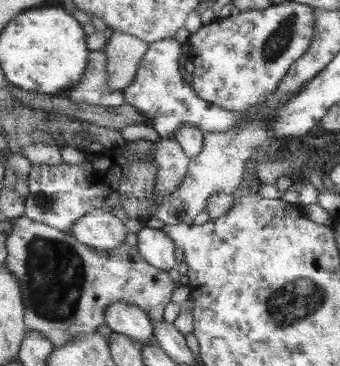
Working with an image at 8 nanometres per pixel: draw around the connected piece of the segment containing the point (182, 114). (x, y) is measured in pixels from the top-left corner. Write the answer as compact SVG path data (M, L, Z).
M174 38L161 40L157 43L151 44L149 51L141 61L141 68L139 68L136 80L132 83L132 86L129 86L122 91L125 94L127 103L136 106L145 118L149 118L148 126L154 128L161 139L174 140L174 136L183 124L197 126L197 128L202 130L204 133L227 132L231 130L233 126L237 126L239 122L245 121L247 119L247 114L253 114L253 112L263 110L263 105L257 105L248 111L233 111L223 108L221 105L211 103L197 95L196 91L193 89L190 78L181 74L181 64L179 64L183 52L181 47L181 42L177 42Z

